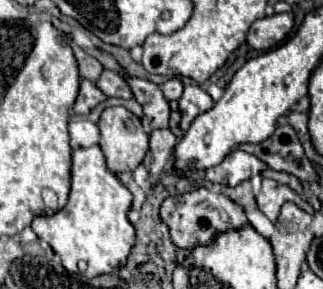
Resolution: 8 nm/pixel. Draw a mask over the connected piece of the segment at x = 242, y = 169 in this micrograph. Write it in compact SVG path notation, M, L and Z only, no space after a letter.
M235 149L231 151L231 155L227 155L227 159L223 159L223 163L219 163L219 167L211 167L211 171L205 171L205 177L213 183L235 187L237 183L249 179L255 173L263 173L265 169L267 165L261 159Z

